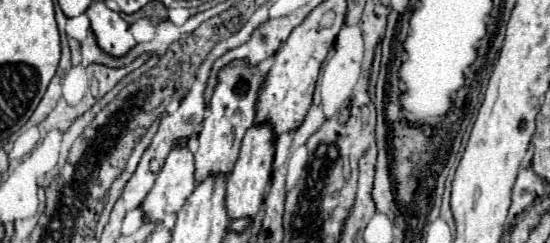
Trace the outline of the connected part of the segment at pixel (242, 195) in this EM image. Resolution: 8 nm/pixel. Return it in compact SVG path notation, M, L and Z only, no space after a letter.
M252 126L248 128L244 140L242 140L242 150L240 158L232 170L232 174L226 180L226 212L230 220L236 218L256 218L266 190L270 186L270 176L272 176L272 162L274 162L274 138L272 138L272 128L270 126Z

